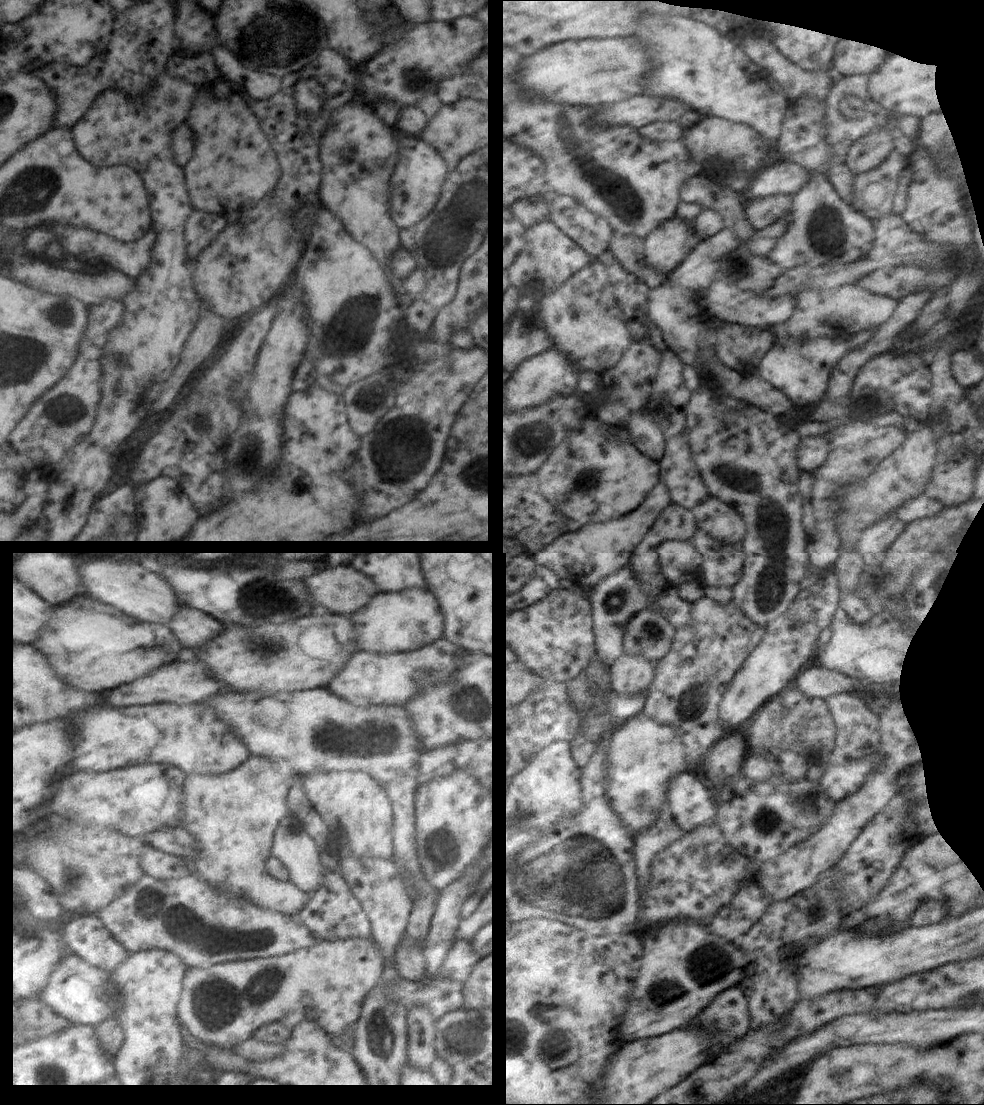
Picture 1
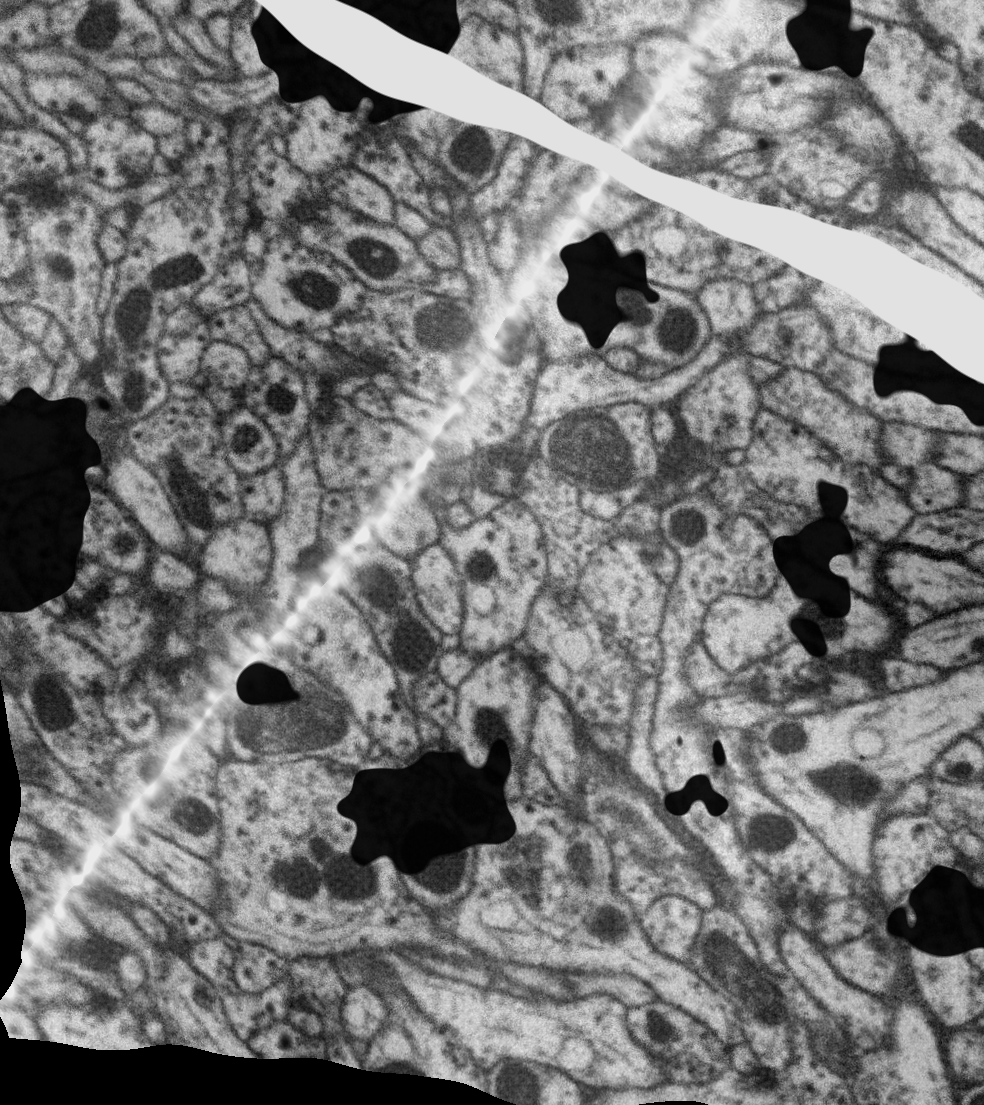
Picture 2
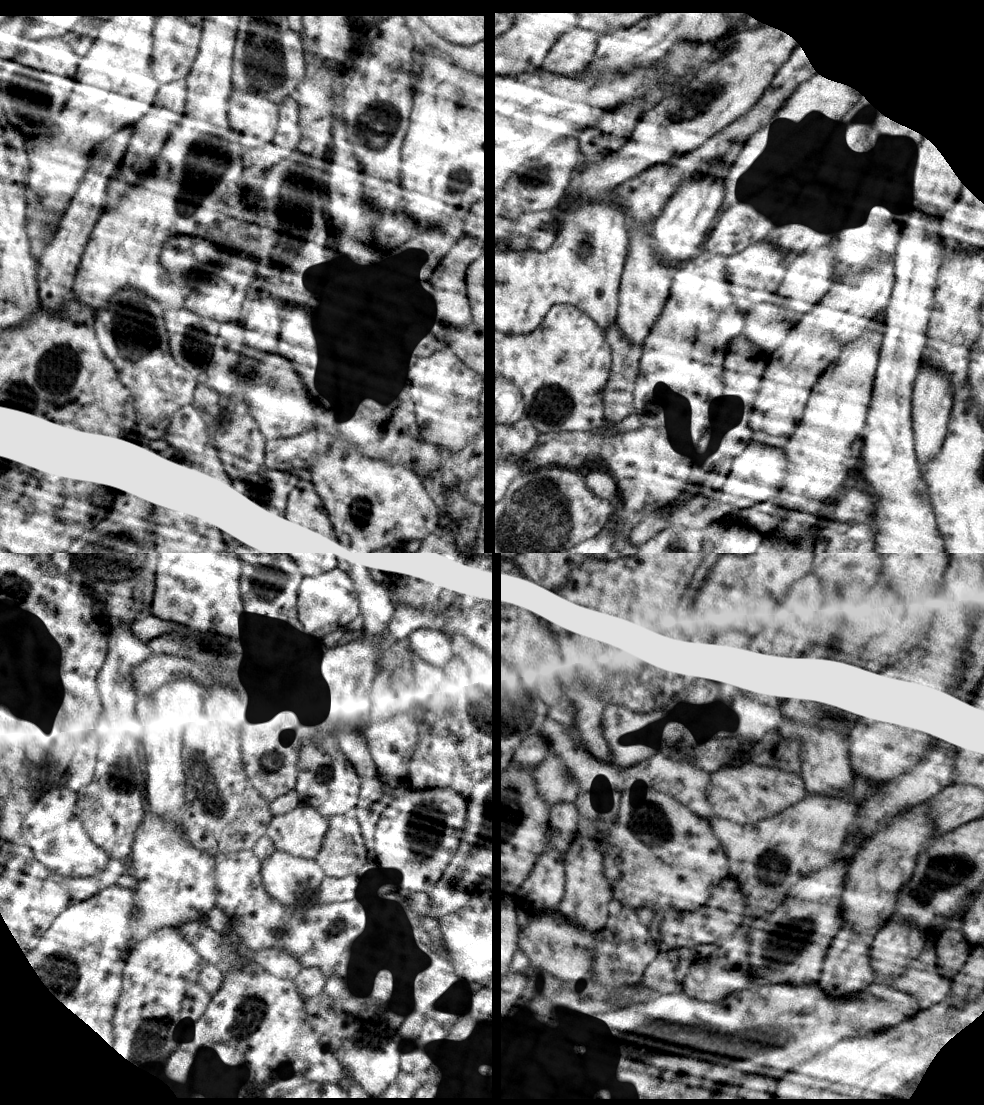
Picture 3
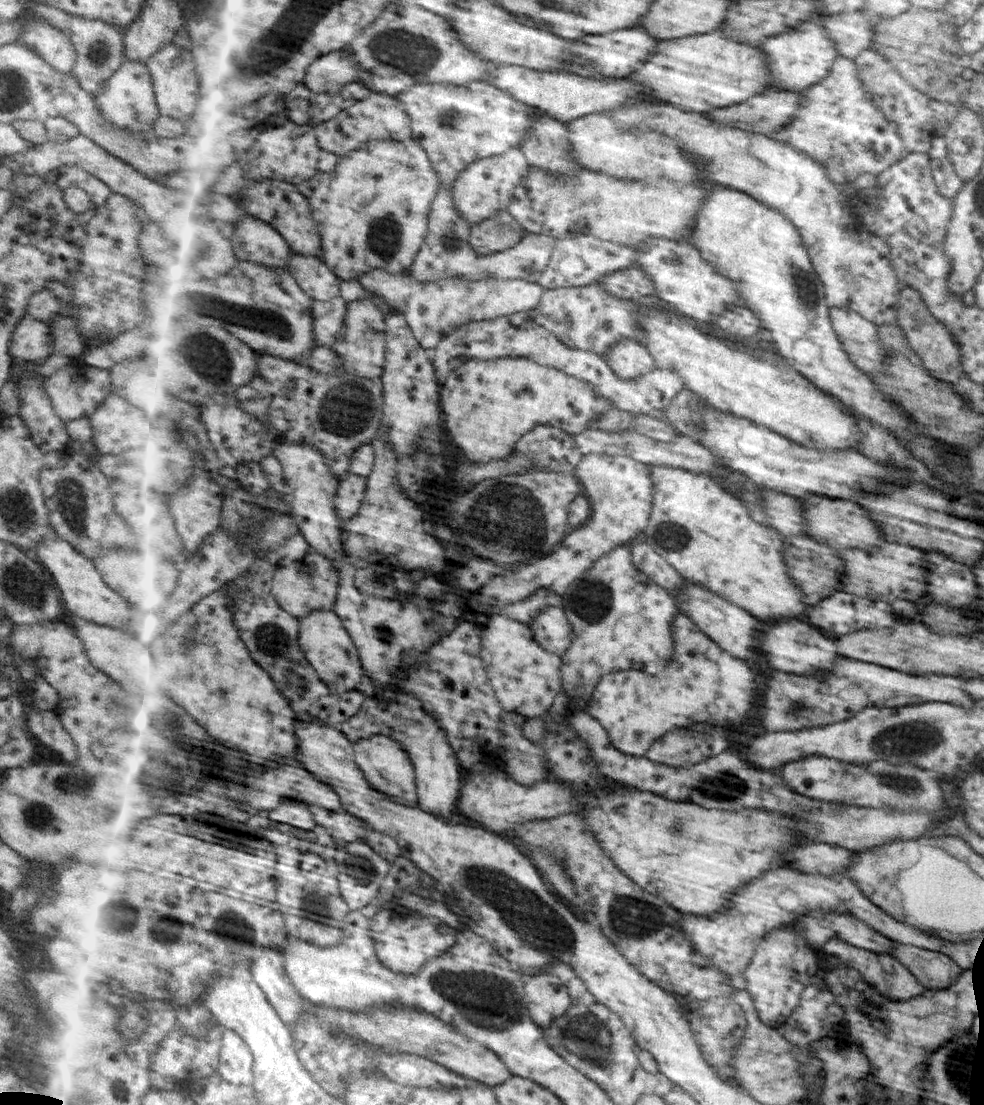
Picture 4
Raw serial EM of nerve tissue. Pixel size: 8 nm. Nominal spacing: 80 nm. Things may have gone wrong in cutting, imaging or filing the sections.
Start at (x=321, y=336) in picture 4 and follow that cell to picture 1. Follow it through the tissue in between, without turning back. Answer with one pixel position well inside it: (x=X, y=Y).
(x=459, y=964)

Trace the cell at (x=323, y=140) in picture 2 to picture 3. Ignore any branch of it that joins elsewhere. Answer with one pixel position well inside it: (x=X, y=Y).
(x=550, y=942)

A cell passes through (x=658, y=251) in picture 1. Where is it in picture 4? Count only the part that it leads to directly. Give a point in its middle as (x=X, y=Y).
(x=171, y=71)

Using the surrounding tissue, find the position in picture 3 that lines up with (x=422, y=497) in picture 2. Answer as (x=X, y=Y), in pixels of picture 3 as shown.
(x=358, y=600)

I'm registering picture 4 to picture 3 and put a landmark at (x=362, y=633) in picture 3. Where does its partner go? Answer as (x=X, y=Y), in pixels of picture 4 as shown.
(x=314, y=543)

